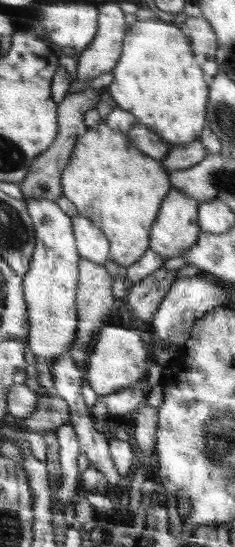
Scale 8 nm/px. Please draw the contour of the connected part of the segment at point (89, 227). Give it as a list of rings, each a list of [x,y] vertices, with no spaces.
[[[87,217],[72,218],[76,248],[81,259],[103,265],[110,254],[110,245],[102,229]]]

